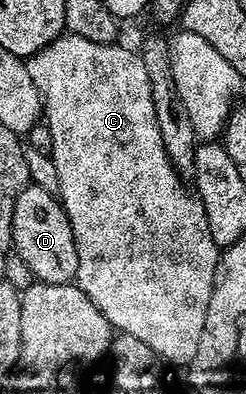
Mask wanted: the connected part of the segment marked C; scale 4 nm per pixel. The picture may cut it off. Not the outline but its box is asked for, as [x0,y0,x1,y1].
[23,33,219,364]

